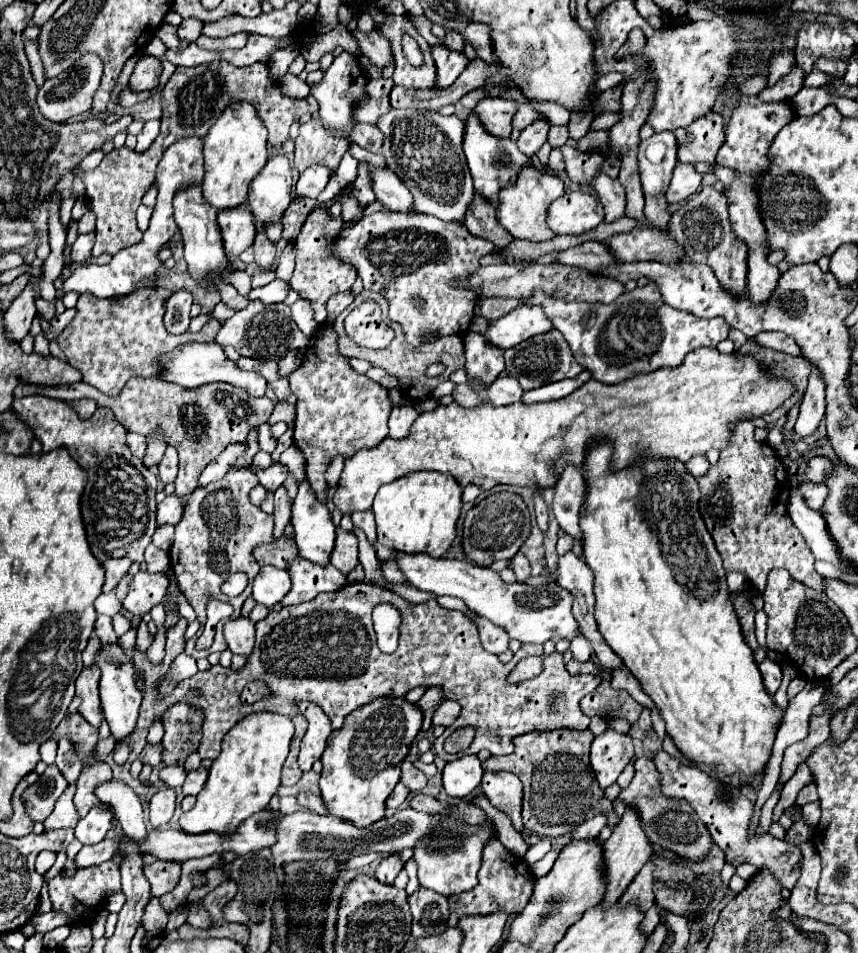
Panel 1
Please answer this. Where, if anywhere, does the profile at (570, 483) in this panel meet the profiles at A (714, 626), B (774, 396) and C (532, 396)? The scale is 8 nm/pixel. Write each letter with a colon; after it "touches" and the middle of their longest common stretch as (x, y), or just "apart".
A: touches (584, 503)
B: touches (563, 469)
C: apart

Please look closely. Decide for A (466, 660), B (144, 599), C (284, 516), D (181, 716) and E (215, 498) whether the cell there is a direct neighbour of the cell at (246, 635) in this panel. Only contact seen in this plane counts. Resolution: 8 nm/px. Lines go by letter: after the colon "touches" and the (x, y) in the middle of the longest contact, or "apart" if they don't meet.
A: touches (254, 640)
B: apart
C: apart
D: apart
E: touches (223, 630)

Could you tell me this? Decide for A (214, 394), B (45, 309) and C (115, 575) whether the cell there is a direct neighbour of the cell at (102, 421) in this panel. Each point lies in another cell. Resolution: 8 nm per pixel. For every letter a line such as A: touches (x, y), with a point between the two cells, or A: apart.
A: touches (42, 396)
B: apart
C: touches (118, 557)

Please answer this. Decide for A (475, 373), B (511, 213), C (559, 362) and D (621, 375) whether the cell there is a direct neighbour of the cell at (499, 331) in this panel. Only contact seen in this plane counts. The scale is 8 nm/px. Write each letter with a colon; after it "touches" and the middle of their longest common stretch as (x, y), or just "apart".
A: touches (491, 344)
B: apart
C: touches (528, 338)
D: touches (543, 312)

